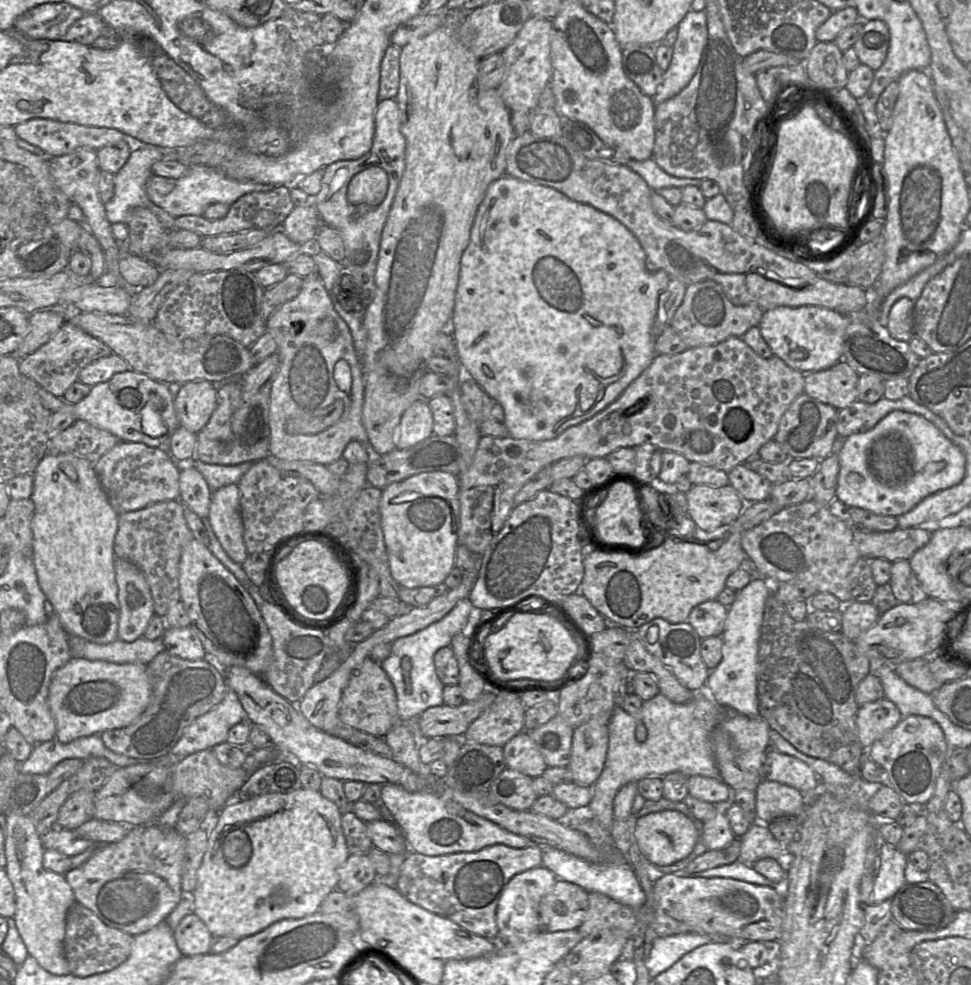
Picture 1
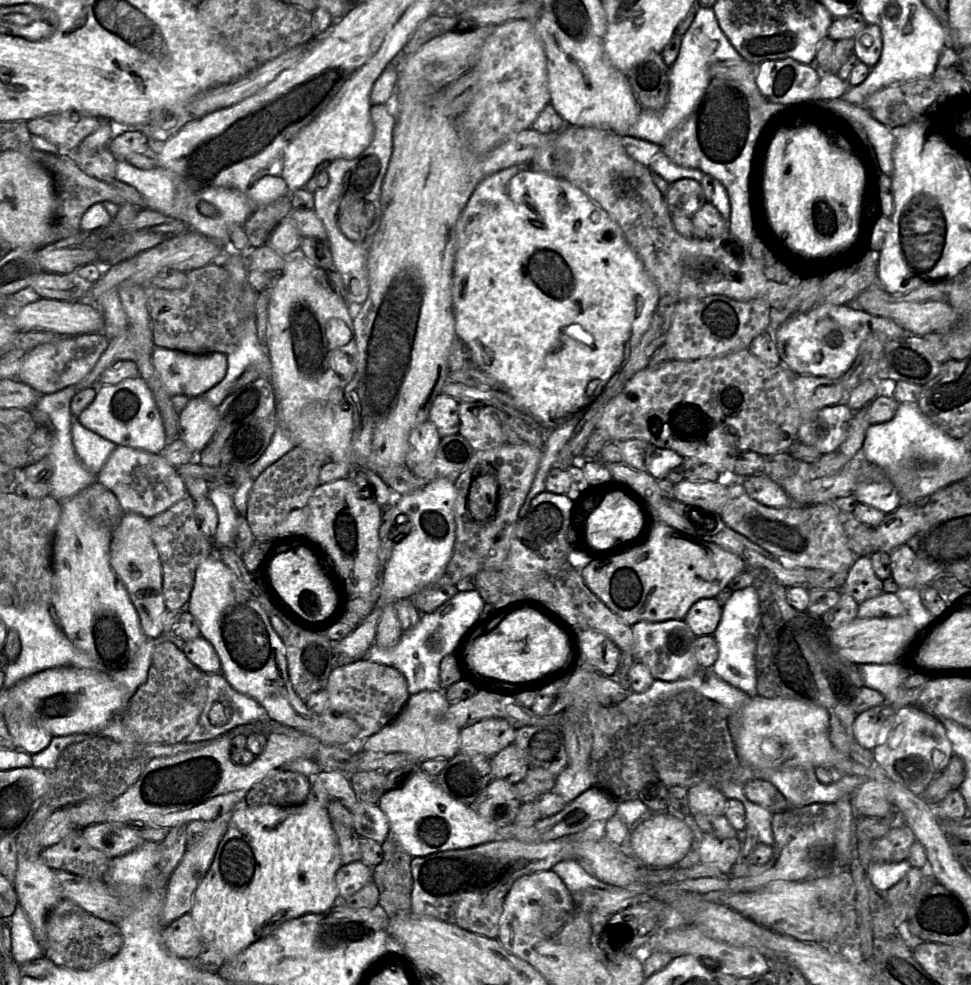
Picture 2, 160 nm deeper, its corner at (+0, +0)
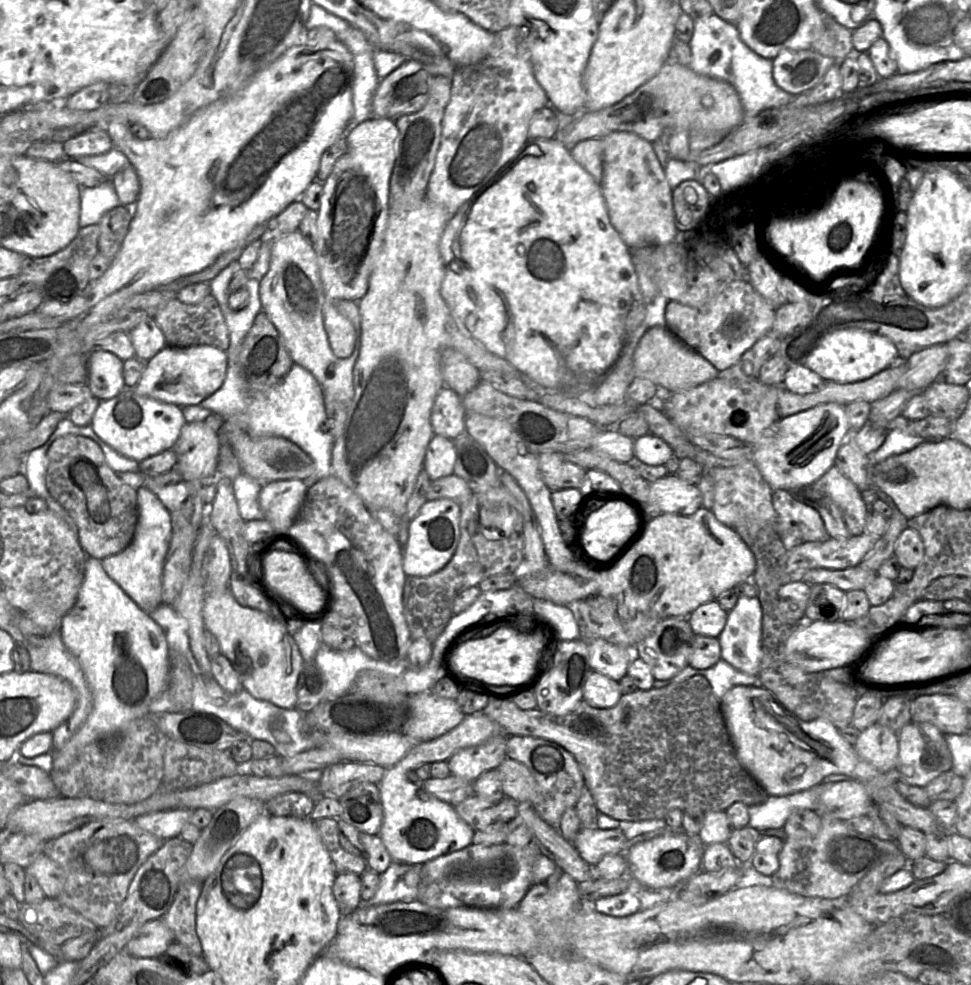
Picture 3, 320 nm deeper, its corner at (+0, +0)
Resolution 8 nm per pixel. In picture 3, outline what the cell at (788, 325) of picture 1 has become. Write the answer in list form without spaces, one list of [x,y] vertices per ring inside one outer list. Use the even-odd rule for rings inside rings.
[[[847,328],[824,336],[804,365],[824,381],[853,383],[872,377],[895,361],[899,361],[898,351],[889,338],[860,328]]]

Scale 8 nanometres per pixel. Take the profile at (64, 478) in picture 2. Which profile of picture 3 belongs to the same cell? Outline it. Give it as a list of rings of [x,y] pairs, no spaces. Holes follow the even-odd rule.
[[[47,441],[44,445],[28,452],[25,456],[24,467],[21,472],[26,476],[29,487],[34,494],[46,501],[49,501],[51,497],[45,482],[46,455],[49,447],[50,442]]]

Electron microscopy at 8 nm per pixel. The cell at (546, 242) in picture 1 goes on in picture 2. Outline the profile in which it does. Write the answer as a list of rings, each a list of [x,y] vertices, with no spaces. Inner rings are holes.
[[[520,163],[509,168],[497,171],[494,174],[485,177],[479,183],[472,196],[468,200],[462,213],[460,214],[460,217],[457,221],[456,233],[457,250],[455,254],[452,289],[453,307],[456,321],[455,330],[457,338],[462,341],[470,350],[473,362],[475,363],[477,368],[496,378],[501,383],[503,390],[511,395],[516,404],[526,413],[528,413],[535,420],[536,424],[540,428],[543,428],[543,430],[553,430],[563,425],[567,421],[575,418],[576,416],[582,414],[613,385],[618,374],[629,360],[630,354],[639,344],[642,335],[648,329],[653,314],[657,309],[657,303],[659,302],[660,298],[660,292],[657,284],[647,273],[641,260],[627,242],[620,226],[611,218],[607,211],[594,203],[584,191],[575,186],[573,183],[565,179],[556,178],[545,172],[542,172],[532,166],[532,163]]]

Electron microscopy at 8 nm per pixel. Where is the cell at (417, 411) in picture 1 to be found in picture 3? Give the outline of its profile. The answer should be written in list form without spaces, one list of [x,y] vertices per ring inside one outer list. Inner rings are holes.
[[[441,435],[432,437],[424,458],[423,470],[431,481],[453,474],[456,450],[453,440]]]

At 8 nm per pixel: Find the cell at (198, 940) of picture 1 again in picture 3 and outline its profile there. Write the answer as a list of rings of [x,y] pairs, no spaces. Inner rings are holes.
[[[158,918],[145,923],[128,941],[125,950],[134,957],[160,958],[174,941],[171,929]]]

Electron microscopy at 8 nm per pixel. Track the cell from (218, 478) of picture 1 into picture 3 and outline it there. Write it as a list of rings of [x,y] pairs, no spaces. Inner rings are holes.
[[[243,472],[233,479],[231,484],[242,519],[245,522],[265,519],[258,501],[263,484]]]

